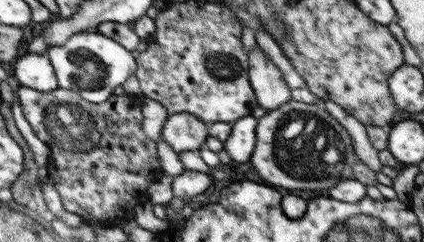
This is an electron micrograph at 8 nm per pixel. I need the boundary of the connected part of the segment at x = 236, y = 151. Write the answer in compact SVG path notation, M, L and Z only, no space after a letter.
M253 115L244 116L232 124L231 134L223 143L223 149L232 160L244 163L250 159L256 143L256 125L258 119Z

